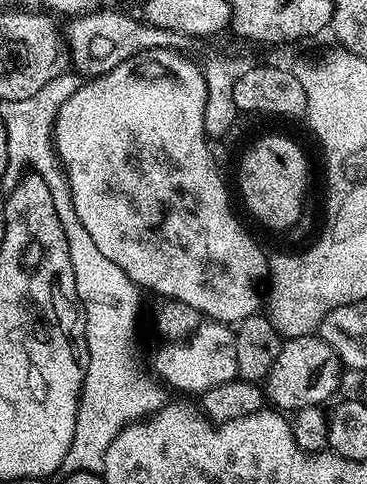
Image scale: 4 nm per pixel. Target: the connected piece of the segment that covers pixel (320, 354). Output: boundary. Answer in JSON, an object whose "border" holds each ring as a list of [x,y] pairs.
{"border":[[[319,335],[291,337],[282,344],[279,359],[263,382],[270,406],[281,411],[296,411],[312,405],[324,406],[325,400],[337,389],[343,366],[331,347]]]}

